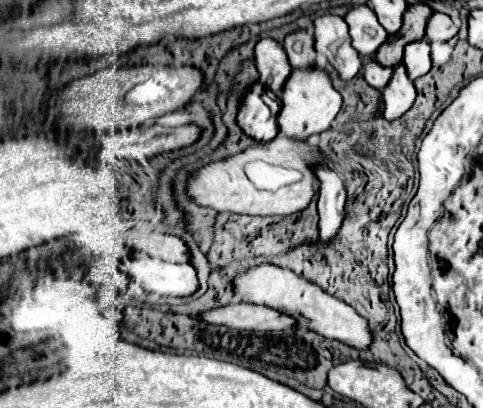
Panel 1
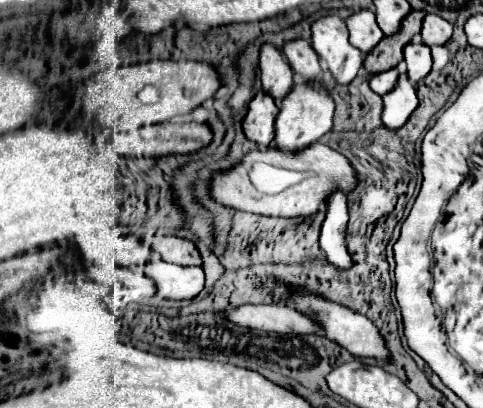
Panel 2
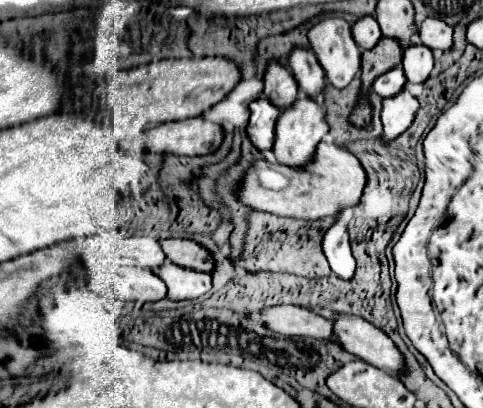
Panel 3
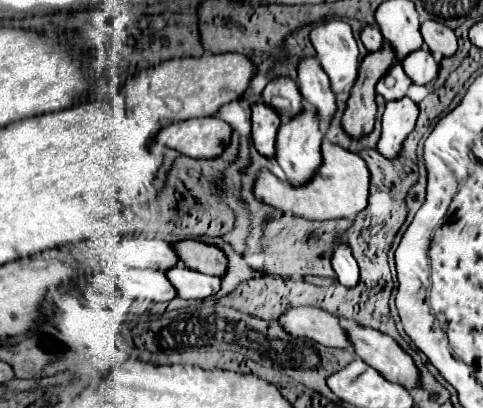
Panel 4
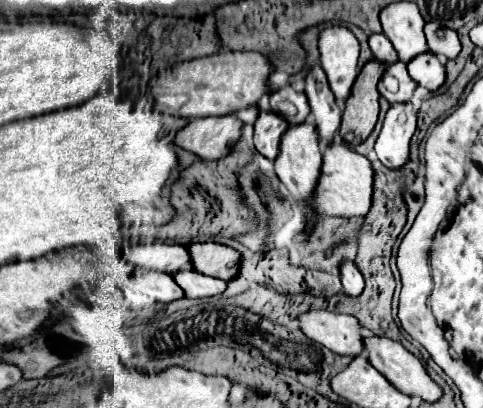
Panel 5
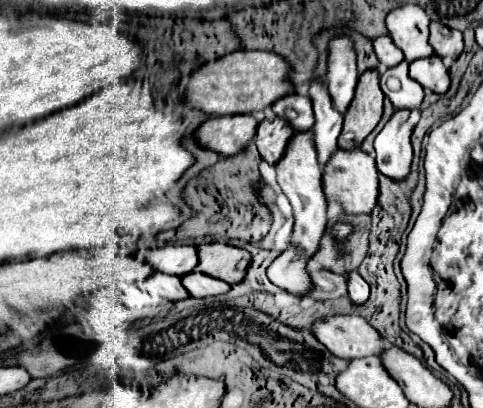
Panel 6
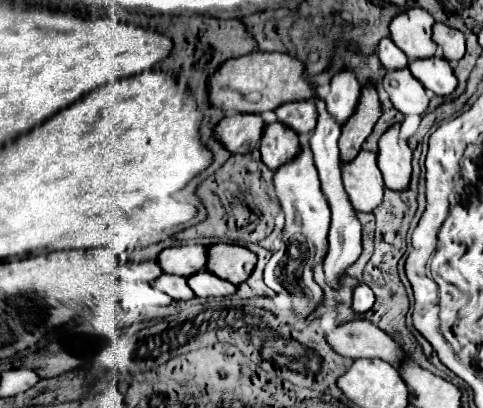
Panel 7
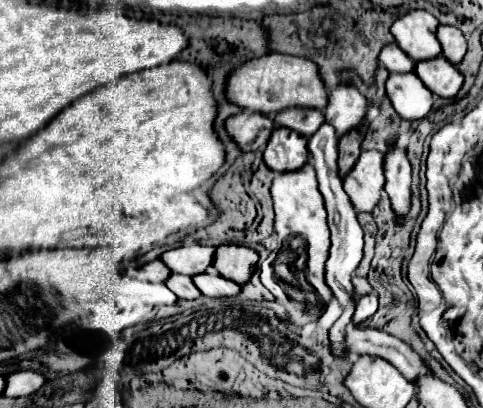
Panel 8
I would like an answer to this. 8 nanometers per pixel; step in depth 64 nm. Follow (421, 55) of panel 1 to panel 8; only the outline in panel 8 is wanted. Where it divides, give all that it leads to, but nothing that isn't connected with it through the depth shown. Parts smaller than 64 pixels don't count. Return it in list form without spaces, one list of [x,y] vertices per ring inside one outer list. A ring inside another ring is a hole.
[[[444,56],[418,62],[414,72],[426,84],[426,88],[440,98],[454,98],[464,84],[464,76],[454,64],[444,60]]]

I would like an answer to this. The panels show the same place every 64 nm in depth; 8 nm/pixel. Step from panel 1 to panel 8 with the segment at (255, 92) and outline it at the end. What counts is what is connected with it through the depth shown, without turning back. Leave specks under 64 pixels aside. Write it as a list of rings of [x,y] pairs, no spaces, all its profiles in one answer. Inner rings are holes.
[[[276,128],[272,134],[272,140],[268,142],[264,150],[264,162],[274,172],[294,172],[296,168],[302,168],[308,164],[308,142],[304,136],[298,136],[298,132],[292,132],[288,128]]]

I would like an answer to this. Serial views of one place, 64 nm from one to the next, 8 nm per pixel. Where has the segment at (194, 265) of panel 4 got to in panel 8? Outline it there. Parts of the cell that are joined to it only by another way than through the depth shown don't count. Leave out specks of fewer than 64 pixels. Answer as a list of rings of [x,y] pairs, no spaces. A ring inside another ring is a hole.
[[[218,246],[214,254],[214,266],[218,272],[238,284],[246,284],[258,264],[258,254],[246,246]]]

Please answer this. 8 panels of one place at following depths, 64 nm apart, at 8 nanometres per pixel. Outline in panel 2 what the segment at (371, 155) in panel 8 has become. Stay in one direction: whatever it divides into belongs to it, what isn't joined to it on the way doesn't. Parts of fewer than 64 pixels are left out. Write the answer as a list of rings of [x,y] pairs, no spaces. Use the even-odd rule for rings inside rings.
[[[318,140],[302,152],[286,154],[276,148],[254,150],[244,156],[244,160],[232,170],[218,174],[212,180],[212,196],[216,202],[264,216],[314,216],[316,212],[326,212],[328,194],[344,192],[350,196],[358,186],[358,174],[350,160]]]

